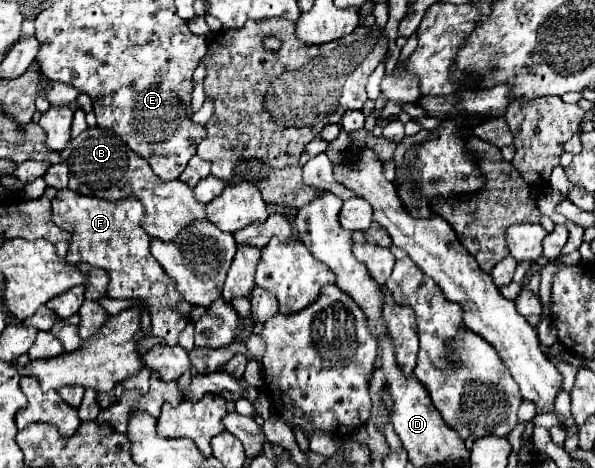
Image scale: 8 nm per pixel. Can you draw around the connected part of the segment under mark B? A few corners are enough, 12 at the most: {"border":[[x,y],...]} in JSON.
{"border":[[113,130],[71,140],[69,188],[135,196],[141,226],[173,242],[205,206],[181,180],[157,178]]}

